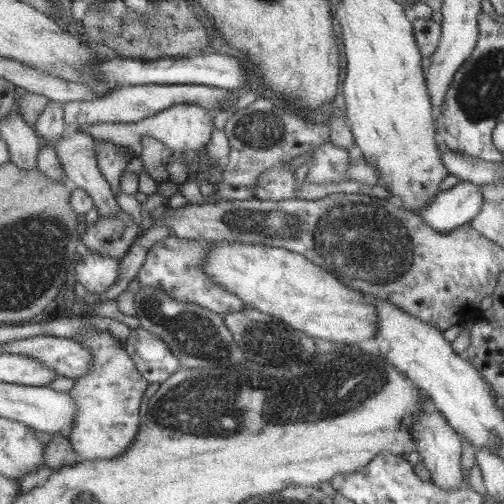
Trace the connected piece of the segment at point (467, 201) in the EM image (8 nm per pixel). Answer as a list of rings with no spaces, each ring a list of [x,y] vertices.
[[[460,181],[451,188],[438,190],[426,208],[421,208],[415,214],[437,232],[448,233],[449,230],[471,221],[479,212],[481,203],[483,196],[479,185]]]

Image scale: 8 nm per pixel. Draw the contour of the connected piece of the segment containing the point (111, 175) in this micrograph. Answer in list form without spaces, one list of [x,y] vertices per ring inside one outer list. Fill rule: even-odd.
[[[101,139],[101,147],[97,153],[97,168],[109,183],[113,197],[116,197],[117,191],[120,189],[120,176],[123,168],[127,166],[127,162],[134,155],[126,151],[123,147],[113,144],[111,141],[103,141]]]

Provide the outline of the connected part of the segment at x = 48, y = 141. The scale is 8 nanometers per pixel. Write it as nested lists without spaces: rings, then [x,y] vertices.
[[[48,102],[39,114],[33,129],[40,140],[41,144],[49,145],[53,148],[55,141],[68,131],[65,121],[63,120],[63,105],[61,103]]]

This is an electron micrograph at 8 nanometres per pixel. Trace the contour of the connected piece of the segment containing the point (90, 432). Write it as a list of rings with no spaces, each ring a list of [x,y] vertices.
[[[81,331],[81,333],[75,335],[72,339],[75,342],[79,342],[79,344],[83,344],[83,348],[87,348],[87,352],[91,354],[93,365],[91,365],[91,369],[85,375],[74,378],[75,383],[73,383],[73,387],[67,392],[75,404],[75,415],[73,416],[70,430],[68,430],[70,446],[78,462],[111,459],[115,456],[120,456],[129,447],[137,433],[141,420],[138,414],[139,405],[141,396],[143,396],[148,383],[137,372],[134,362],[127,354],[124,345],[119,345],[117,339],[114,339],[109,333]]]

